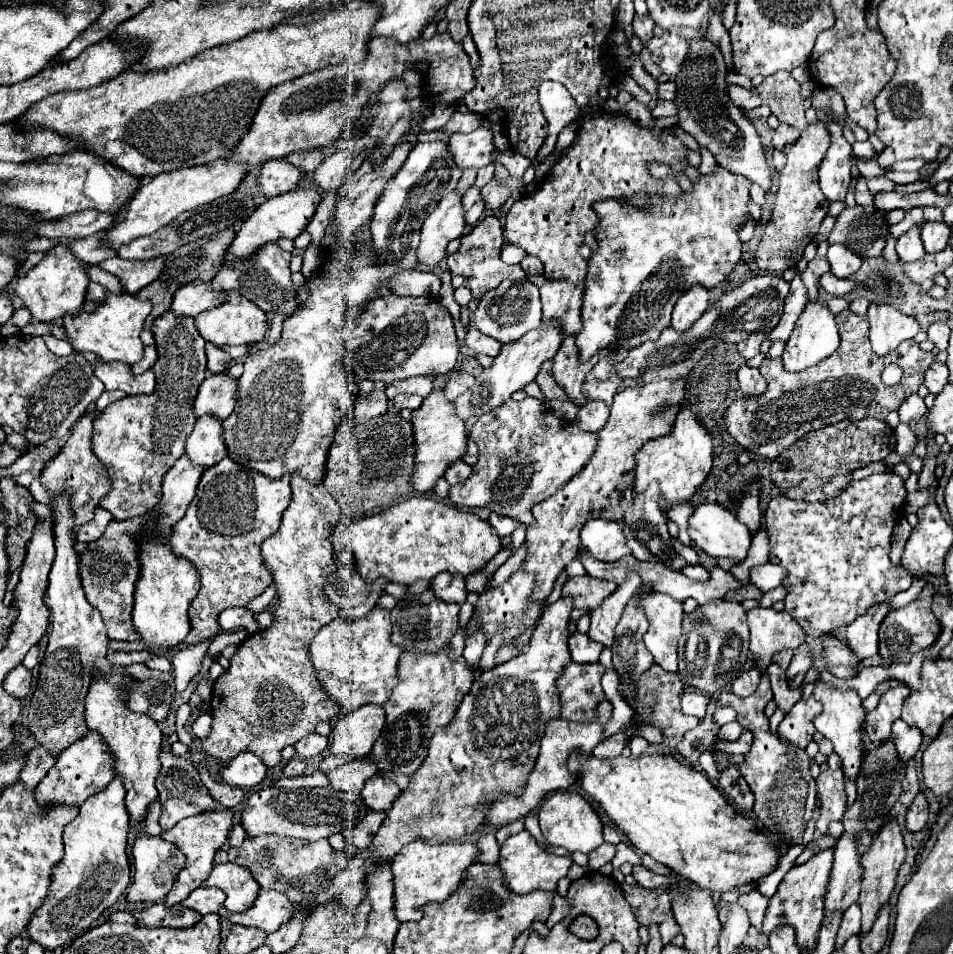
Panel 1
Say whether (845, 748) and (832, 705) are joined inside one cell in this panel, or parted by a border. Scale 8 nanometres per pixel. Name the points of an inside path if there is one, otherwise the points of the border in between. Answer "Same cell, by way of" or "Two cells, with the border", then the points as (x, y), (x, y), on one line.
Same cell, by way of (844, 726)

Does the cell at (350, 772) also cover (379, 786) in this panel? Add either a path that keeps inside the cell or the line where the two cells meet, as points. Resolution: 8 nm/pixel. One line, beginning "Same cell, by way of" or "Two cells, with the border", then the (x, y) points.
Two cells, with the border (360, 794), (363, 785), (366, 783), (366, 780), (370, 779), (371, 777), (374, 777), (378, 772)

